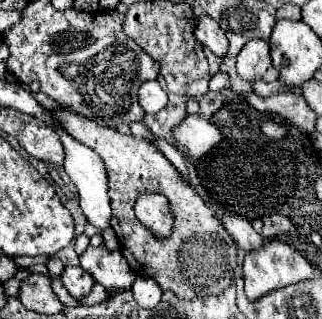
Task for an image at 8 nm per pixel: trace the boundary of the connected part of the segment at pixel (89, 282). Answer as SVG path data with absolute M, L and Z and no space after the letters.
M65 267L63 273L61 273L61 283L69 291L69 295L79 299L79 297L83 297L91 291L95 281L81 267Z

